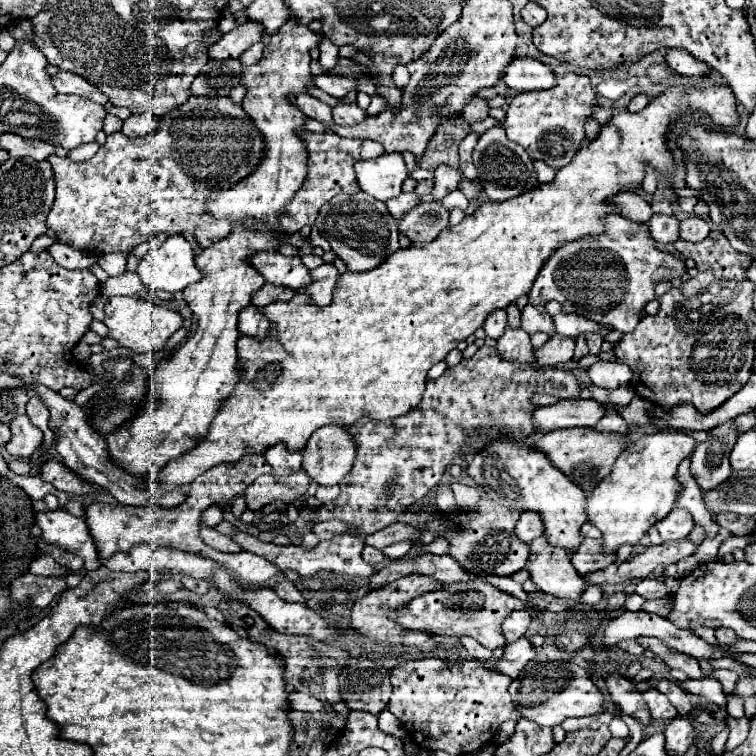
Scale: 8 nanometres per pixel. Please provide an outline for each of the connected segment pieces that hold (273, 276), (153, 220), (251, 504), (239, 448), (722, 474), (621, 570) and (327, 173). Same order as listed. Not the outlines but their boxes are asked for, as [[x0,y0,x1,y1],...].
[[250,253,312,289],[48,95,264,255],[244,469,310,511],[146,87,738,491],[690,421,738,491],[584,539,696,585],[280,131,384,233]]

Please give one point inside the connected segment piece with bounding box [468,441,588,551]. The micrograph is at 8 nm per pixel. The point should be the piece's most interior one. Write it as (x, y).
(510, 474)

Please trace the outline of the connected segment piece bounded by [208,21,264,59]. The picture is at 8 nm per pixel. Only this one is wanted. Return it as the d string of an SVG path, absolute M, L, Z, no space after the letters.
M246 21L244 25L222 35L220 43L208 49L210 59L238 59L248 47L262 41L264 25L258 21Z

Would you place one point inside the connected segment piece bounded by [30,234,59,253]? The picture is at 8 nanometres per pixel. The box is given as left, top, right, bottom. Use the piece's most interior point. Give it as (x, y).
(43, 242)

